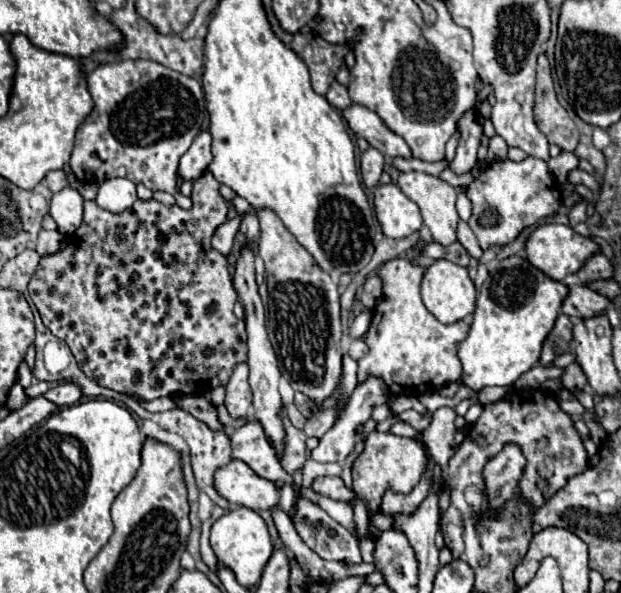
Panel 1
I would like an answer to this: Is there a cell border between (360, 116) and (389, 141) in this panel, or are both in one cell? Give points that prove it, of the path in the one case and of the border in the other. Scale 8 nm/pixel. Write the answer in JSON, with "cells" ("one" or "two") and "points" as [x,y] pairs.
{"cells":"one","points":[[377,126]]}

